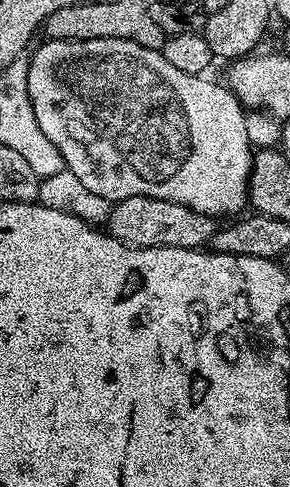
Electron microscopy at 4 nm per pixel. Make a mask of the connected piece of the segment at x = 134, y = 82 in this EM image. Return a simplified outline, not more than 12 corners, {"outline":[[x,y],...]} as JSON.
{"outline":[[124,38],[47,39],[28,98],[64,168],[233,217],[247,113]]}

